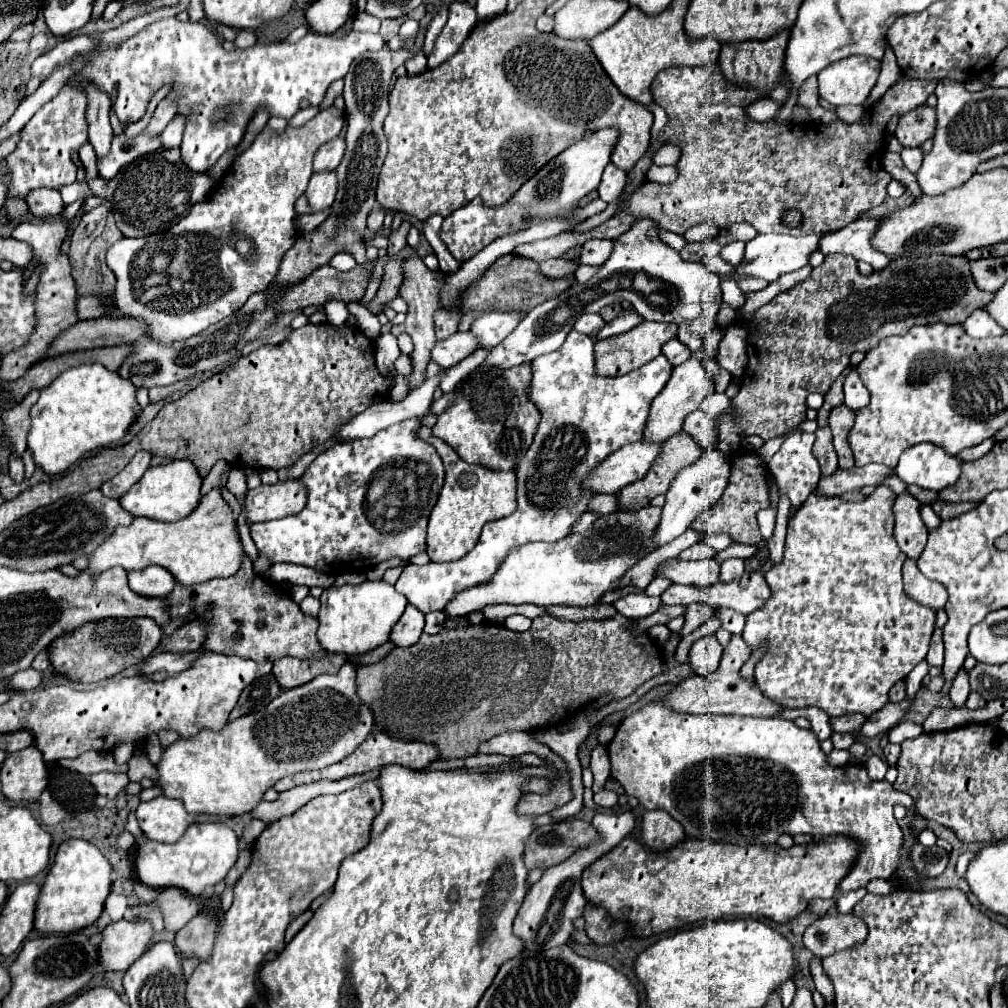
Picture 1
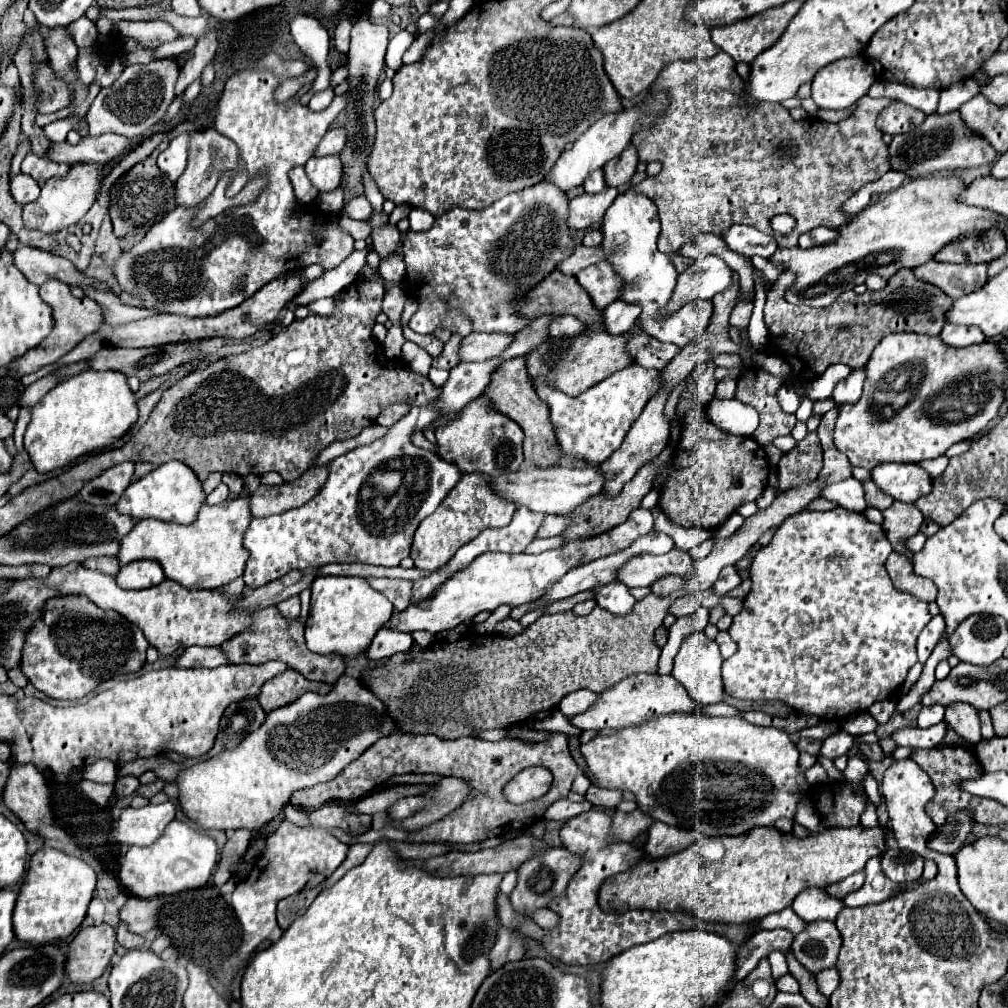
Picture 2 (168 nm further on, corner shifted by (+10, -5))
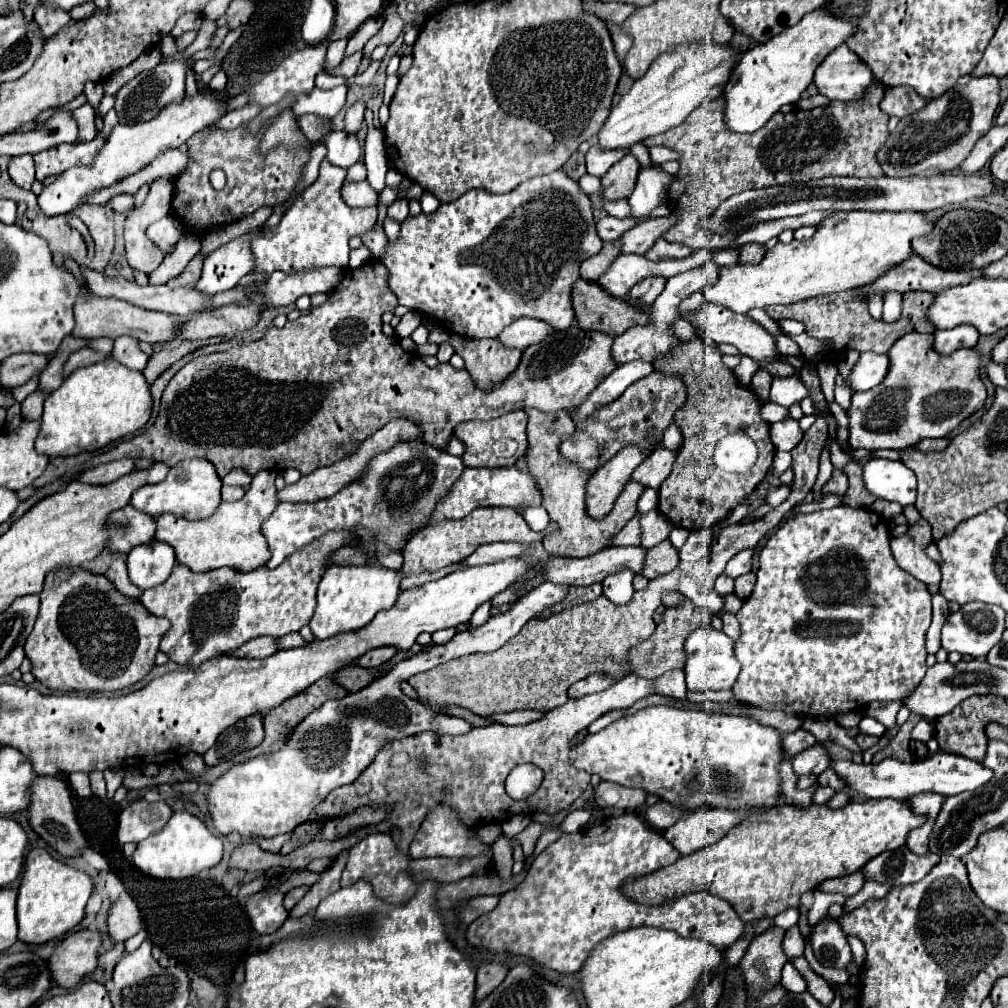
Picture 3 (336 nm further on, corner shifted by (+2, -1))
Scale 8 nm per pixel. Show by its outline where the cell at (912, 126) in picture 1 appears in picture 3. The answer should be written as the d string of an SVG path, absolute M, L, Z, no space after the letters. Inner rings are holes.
M893 86L893 88L885 88L885 96L879 106L889 116L905 118L905 116L921 110L925 104L927 104L927 100L919 94L915 94L915 90L911 90L911 86Z

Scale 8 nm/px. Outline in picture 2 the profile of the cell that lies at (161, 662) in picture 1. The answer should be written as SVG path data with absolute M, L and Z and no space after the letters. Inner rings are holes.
M189 646L175 660L175 668L215 668L221 664L227 664L227 658L215 646Z

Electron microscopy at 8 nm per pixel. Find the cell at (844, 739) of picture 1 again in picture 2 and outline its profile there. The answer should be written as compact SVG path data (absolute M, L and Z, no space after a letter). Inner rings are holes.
M813 738L797 740L797 748L799 748L799 750L803 750L803 752L809 752L809 754L813 754L813 756L817 756L817 754L819 754L821 746L823 746L823 740L813 740Z

